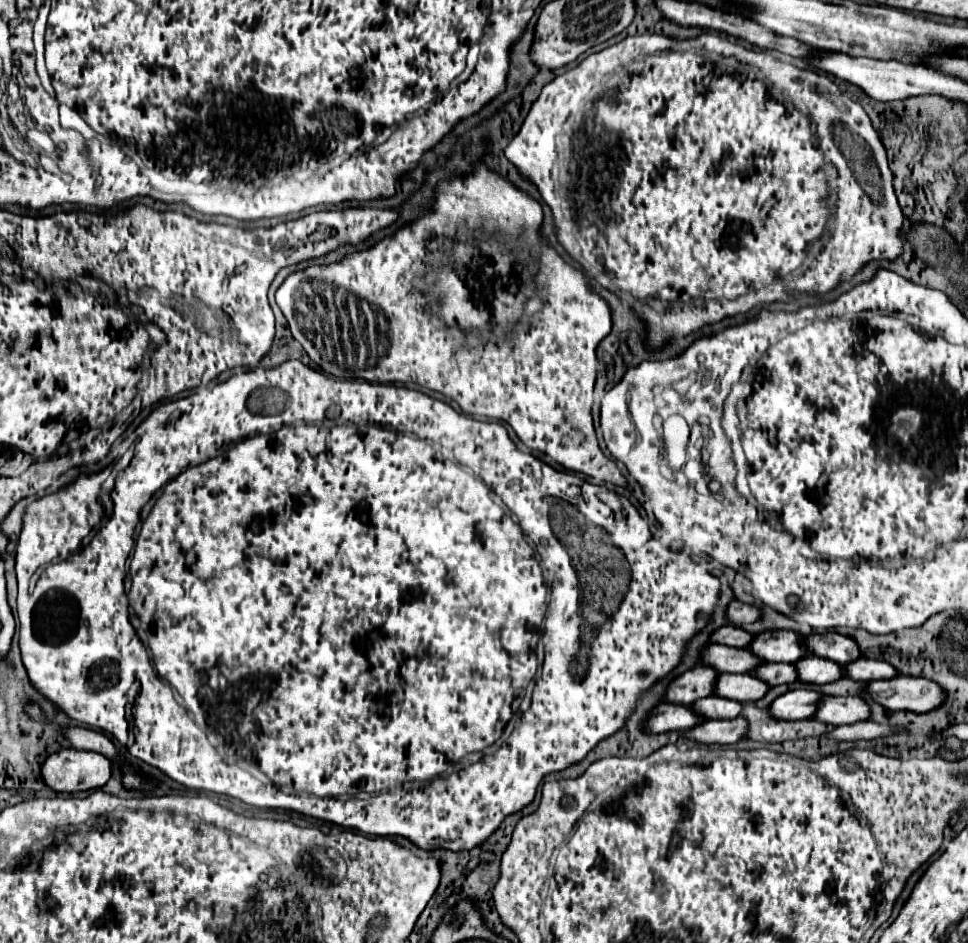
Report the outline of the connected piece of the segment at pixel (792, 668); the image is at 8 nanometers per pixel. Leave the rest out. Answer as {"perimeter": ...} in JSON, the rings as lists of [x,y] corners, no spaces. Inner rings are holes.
{"perimeter":[[[762,663],[762,667],[758,667],[758,671],[752,671],[752,673],[772,687],[798,681],[798,671],[796,671],[796,665],[792,663]]]}

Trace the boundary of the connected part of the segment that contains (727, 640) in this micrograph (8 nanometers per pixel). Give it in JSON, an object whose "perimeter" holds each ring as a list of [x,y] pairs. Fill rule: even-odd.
{"perimeter":[[[728,625],[728,627],[720,627],[714,635],[712,635],[712,643],[722,643],[722,645],[730,645],[730,647],[738,647],[738,649],[744,649],[752,643],[754,635],[740,629],[740,627],[734,627],[734,625]]]}

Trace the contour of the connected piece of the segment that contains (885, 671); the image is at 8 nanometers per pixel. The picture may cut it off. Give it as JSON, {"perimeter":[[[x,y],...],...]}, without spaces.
{"perimeter":[[[858,659],[858,663],[848,663],[846,665],[846,675],[854,681],[880,681],[880,679],[894,679],[900,675],[896,667],[892,667],[886,661],[876,661],[876,659]]]}

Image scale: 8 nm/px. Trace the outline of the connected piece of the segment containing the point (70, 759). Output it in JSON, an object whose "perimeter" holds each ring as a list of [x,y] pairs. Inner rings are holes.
{"perimeter":[[[62,749],[44,761],[42,777],[58,793],[80,793],[104,787],[112,777],[112,763],[94,751]]]}

